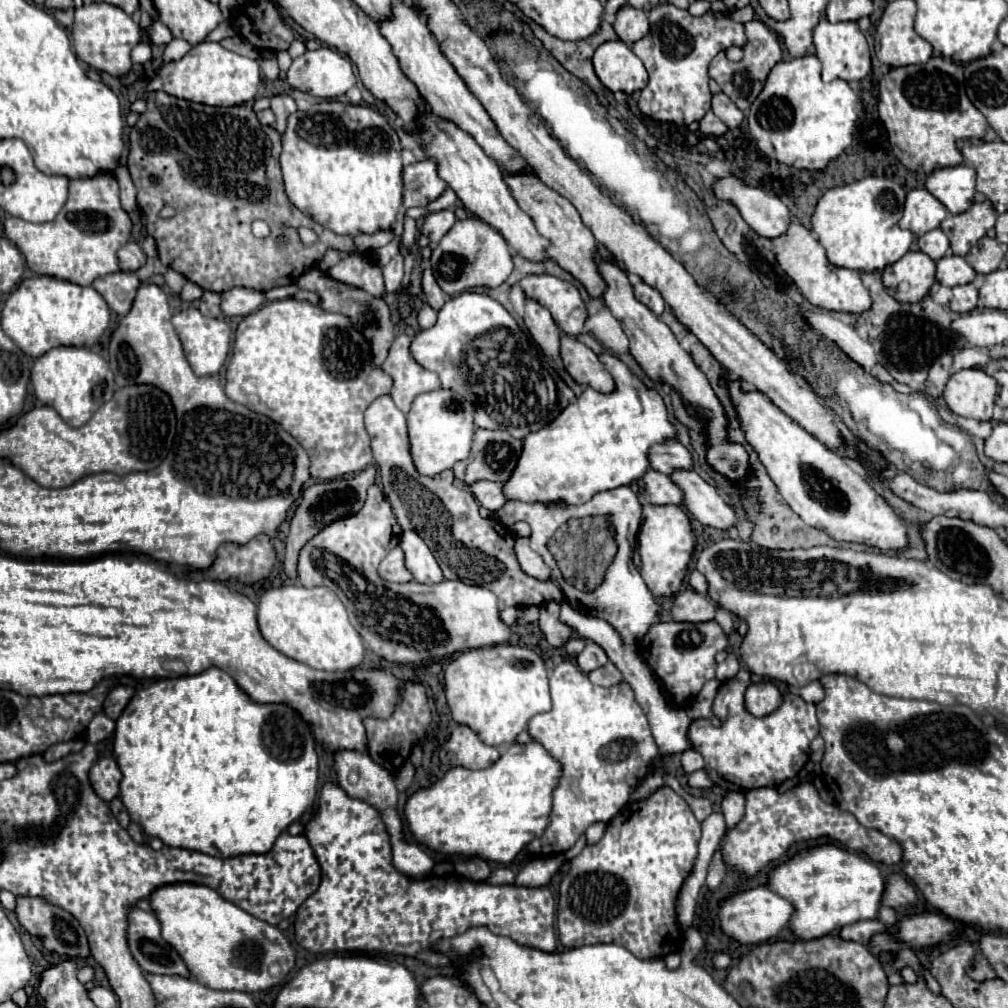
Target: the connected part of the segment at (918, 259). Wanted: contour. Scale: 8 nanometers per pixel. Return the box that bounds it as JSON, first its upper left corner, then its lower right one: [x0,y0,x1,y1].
[891,252,935,302]

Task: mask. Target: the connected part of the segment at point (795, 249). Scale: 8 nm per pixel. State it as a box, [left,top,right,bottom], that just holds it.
[771,220,871,312]

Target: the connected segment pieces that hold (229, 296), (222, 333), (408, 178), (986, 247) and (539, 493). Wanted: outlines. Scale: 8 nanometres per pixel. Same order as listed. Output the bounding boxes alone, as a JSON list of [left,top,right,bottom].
[[221,288,265,316],[171,308,229,376],[403,160,447,208],[965,236,1003,274],[503,352,675,506]]

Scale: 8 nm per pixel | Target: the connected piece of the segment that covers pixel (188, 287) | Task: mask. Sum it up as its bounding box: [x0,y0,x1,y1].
[181,282,203,302]

